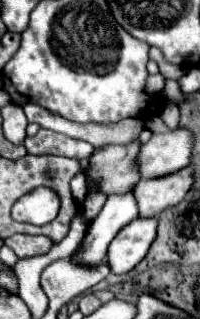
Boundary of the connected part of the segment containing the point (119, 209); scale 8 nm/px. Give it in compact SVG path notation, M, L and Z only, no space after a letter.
M133 194L109 196L103 210L89 222L85 232L85 250L81 258L85 262L101 262L107 256L107 246L115 238L115 234L137 218L137 204Z

